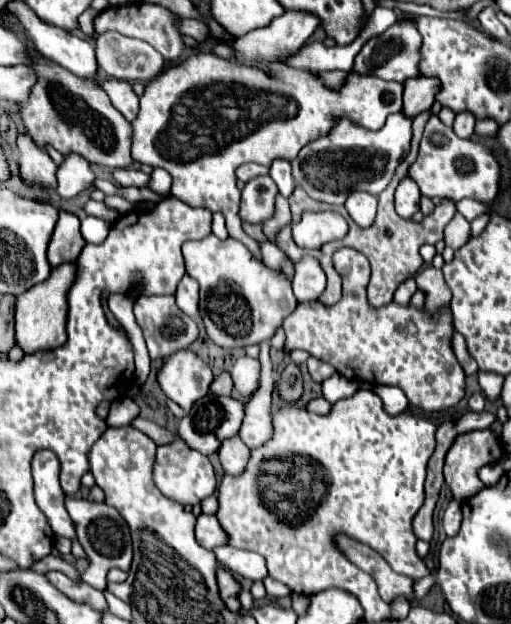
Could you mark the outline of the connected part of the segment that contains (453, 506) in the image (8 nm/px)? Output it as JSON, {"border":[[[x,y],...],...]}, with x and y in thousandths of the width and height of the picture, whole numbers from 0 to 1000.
{"border":[[[886,800],[879,804],[865,830],[867,849],[875,861],[885,862],[898,853],[904,838],[902,806]]]}

